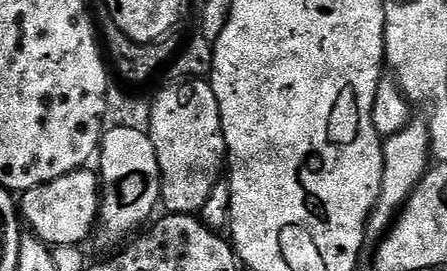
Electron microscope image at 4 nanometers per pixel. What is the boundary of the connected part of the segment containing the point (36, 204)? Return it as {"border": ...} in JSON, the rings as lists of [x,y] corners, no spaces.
{"border":[[[78,170],[71,174],[63,174],[63,178],[55,178],[55,182],[47,182],[38,188],[23,193],[19,200],[19,212],[24,223],[31,227],[32,235],[45,244],[84,245],[99,224],[101,212],[101,185],[96,171]]]}

